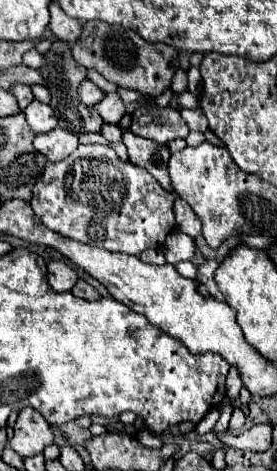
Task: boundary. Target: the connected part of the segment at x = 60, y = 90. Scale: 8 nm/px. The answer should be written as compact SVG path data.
M53 37L51 39L53 45L51 45L51 51L45 53L45 65L39 69L41 75L45 77L47 81L47 89L51 91L53 99L51 99L51 107L53 111L57 111L57 119L59 119L59 125L71 133L99 133L101 131L101 125L103 125L103 119L97 115L97 111L93 111L91 107L83 105L79 101L79 93L77 93L77 87L83 79L87 79L87 69L81 67L73 55L71 55L71 49L69 49L69 43Z

